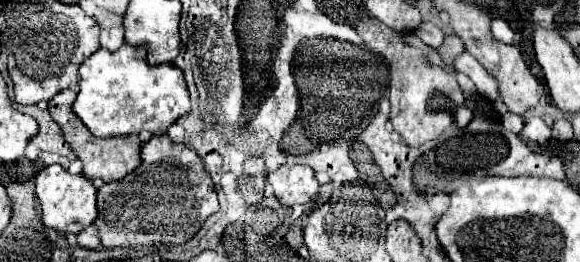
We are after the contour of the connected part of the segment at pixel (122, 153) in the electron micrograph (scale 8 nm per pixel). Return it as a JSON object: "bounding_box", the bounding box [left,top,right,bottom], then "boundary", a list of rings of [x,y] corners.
{"bounding_box":[48,88,140,182],"boundary":[[[68,88],[64,92],[58,92],[58,96],[54,96],[48,102],[48,112],[52,116],[52,120],[60,126],[64,140],[70,144],[72,152],[76,154],[76,158],[82,160],[82,174],[88,180],[98,180],[102,178],[104,182],[114,182],[124,178],[128,172],[136,170],[140,164],[140,140],[138,136],[116,136],[116,138],[96,138],[88,132],[88,128],[84,128],[82,120],[72,112],[72,104],[76,100],[76,90]]]}

